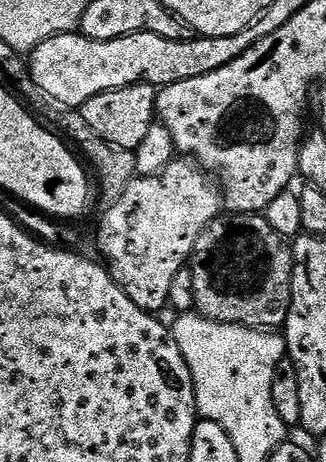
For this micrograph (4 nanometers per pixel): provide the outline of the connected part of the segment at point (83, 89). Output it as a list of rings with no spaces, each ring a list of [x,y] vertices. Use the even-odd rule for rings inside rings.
[[[257,20],[234,36],[193,36],[189,42],[162,40],[162,36],[143,33],[126,35],[109,42],[95,42],[80,32],[59,34],[31,50],[27,59],[28,71],[34,84],[50,92],[54,100],[62,100],[62,104],[79,108],[86,100],[102,92],[133,86],[135,82],[149,82],[151,86],[163,88],[182,80],[194,80],[194,76],[218,72],[218,68],[226,68],[226,64],[238,60],[238,56],[264,37],[266,27],[262,23]]]

